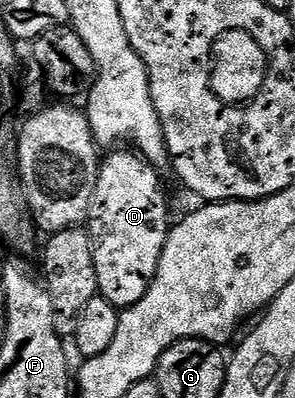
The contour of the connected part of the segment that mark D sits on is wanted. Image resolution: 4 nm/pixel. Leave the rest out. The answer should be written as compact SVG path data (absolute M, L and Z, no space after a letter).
M135 150L109 151L100 165L87 223L92 224L90 235L99 295L117 310L134 306L146 290L150 290L150 282L166 246L170 219L168 196L160 176L161 173Z

